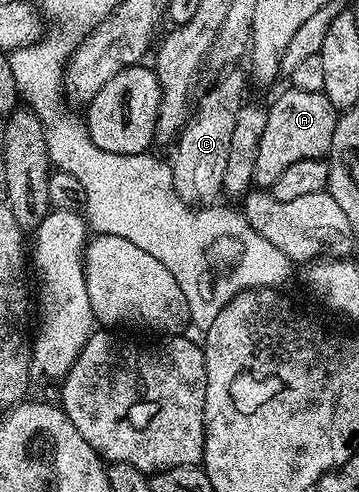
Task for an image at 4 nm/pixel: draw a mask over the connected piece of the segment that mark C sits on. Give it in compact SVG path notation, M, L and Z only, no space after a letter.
M239 68L226 71L224 78L219 78L203 94L199 107L194 107L180 130L174 143L175 158L171 162L173 184L177 188L177 196L192 204L211 204L215 197L223 194L225 180L225 164L229 160L229 139L233 133L233 124L237 120L237 112L245 104L243 98L243 74Z

